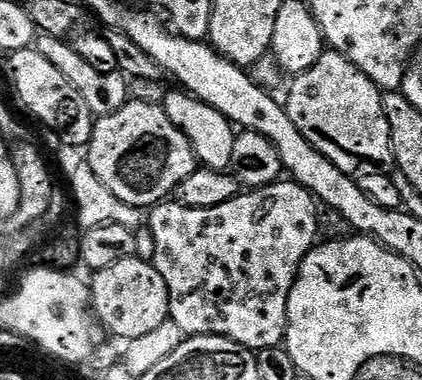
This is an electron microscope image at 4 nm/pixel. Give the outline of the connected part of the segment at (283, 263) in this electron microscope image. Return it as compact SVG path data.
M280 181L271 183L268 187L244 190L221 205L213 205L213 209L193 209L178 201L164 201L156 203L154 207L150 208L149 226L153 233L153 245L155 246L153 262L157 273L161 273L161 277L165 277L165 285L169 289L169 301L171 302L169 317L181 328L184 336L216 335L225 337L229 341L237 341L237 345L245 345L256 353L270 347L280 346L287 337L289 293L293 289L295 279L299 276L299 267L305 261L308 253L317 246L317 240L320 238L319 212L320 208L317 206L315 196L309 194L300 183L294 181Z

